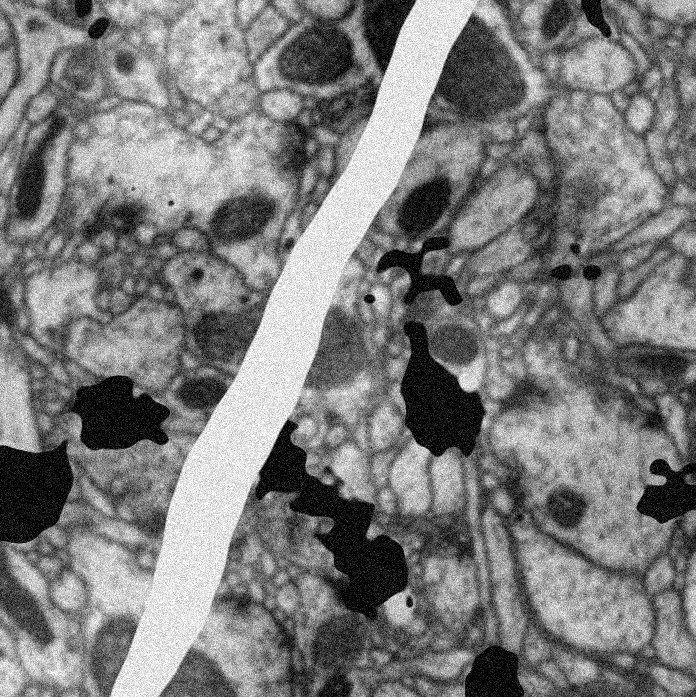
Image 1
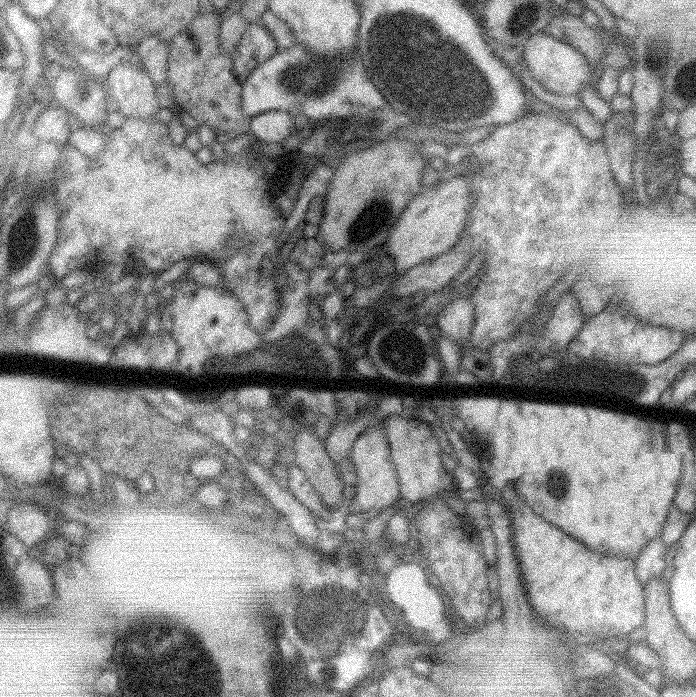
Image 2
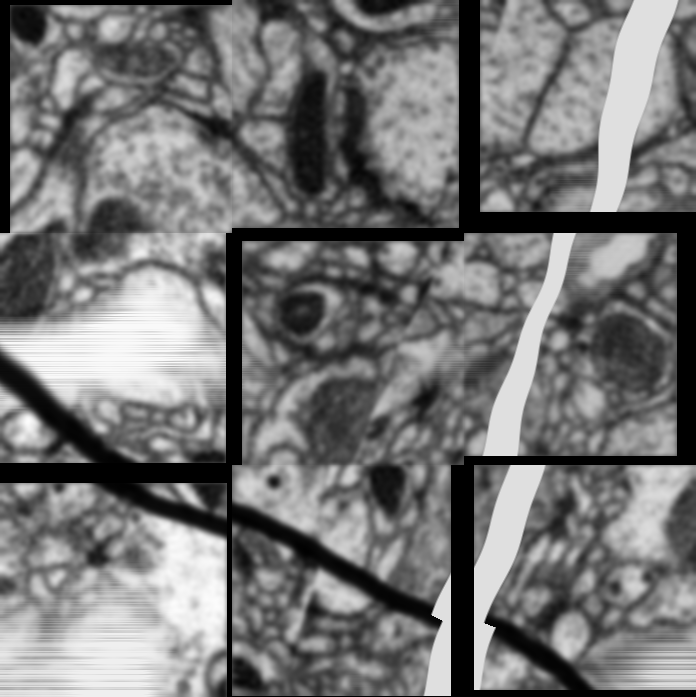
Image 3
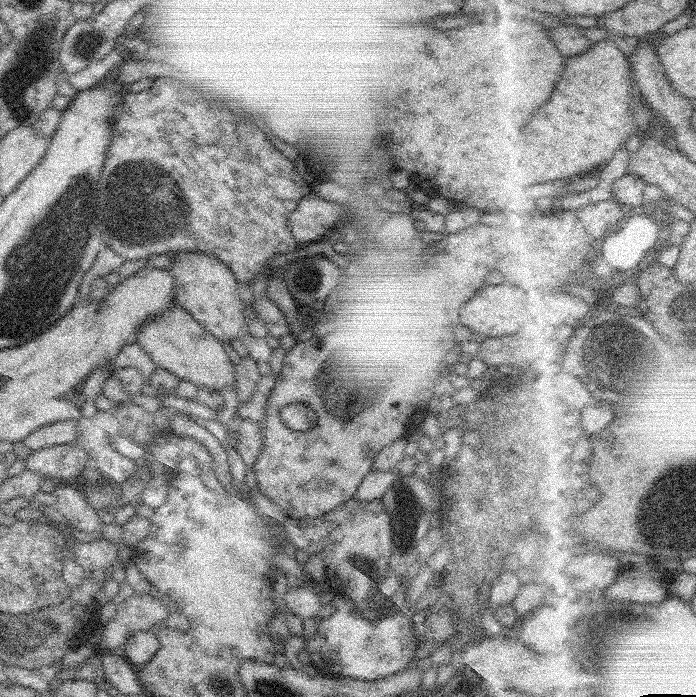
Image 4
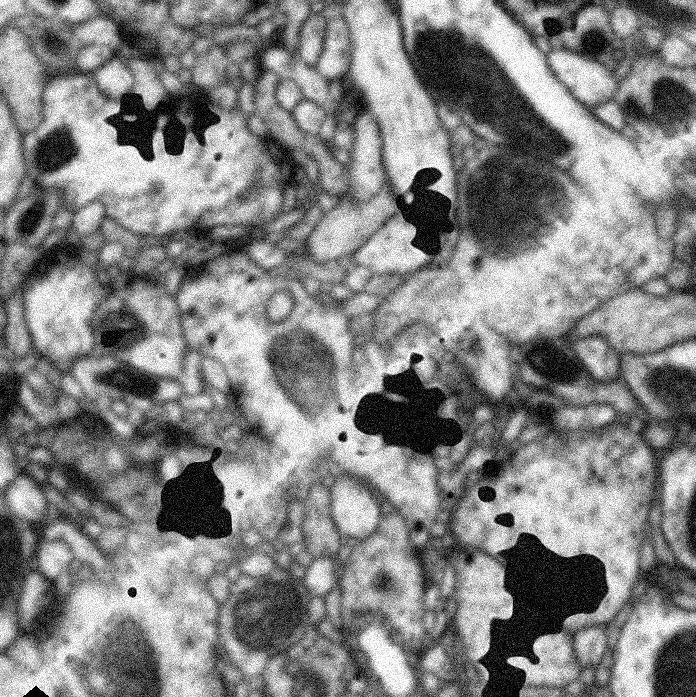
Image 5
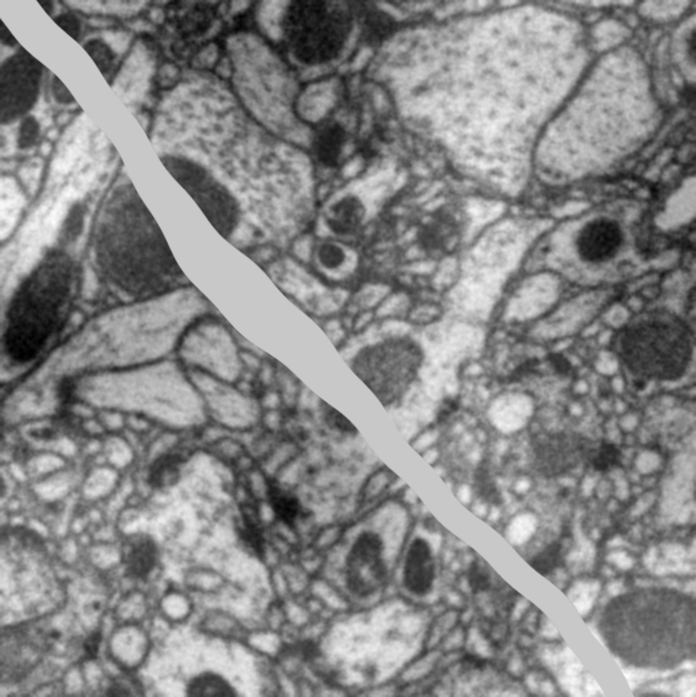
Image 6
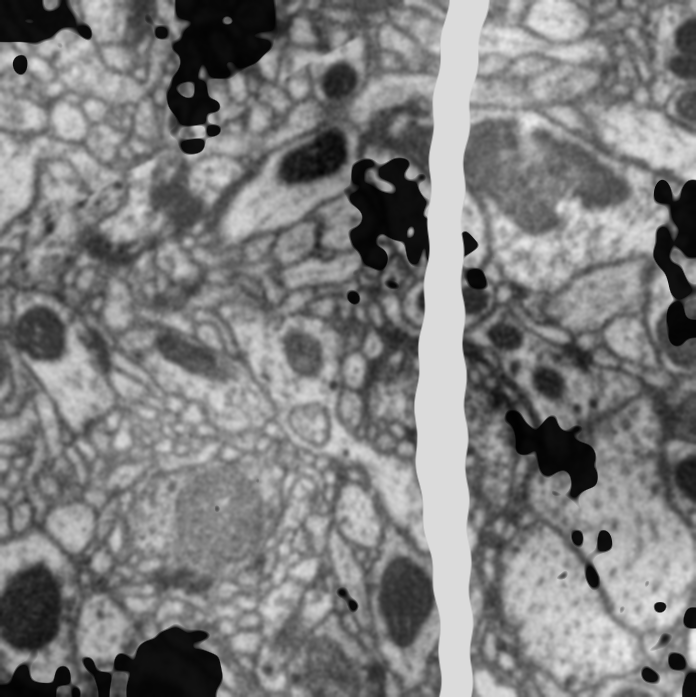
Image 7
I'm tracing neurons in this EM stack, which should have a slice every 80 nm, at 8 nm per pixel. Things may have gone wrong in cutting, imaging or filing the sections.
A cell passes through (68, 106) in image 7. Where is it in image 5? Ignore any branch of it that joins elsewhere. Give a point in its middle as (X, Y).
(115, 80)

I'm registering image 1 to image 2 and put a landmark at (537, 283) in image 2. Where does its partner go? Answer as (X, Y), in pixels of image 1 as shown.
(577, 270)

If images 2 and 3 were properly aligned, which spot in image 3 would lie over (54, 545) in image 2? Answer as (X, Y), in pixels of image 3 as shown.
(588, 616)

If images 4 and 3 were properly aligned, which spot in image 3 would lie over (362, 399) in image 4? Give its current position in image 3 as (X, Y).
(355, 435)

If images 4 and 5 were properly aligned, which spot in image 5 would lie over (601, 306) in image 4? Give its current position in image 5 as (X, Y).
(327, 608)

